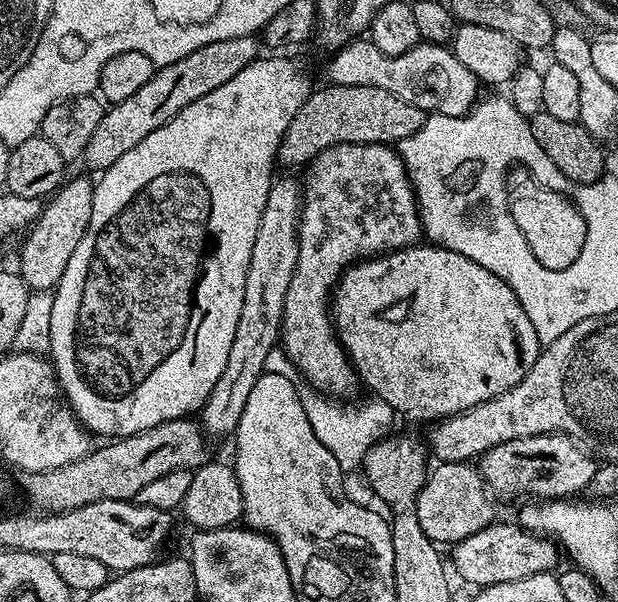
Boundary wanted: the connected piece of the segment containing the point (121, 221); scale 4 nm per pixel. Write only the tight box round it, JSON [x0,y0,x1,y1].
[49,55,313,439]

